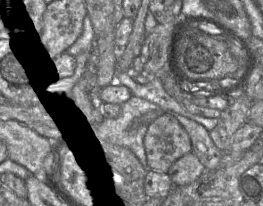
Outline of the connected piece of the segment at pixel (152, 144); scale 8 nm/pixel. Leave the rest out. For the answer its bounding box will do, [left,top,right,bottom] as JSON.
[143,111,192,173]

